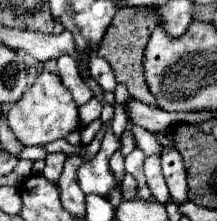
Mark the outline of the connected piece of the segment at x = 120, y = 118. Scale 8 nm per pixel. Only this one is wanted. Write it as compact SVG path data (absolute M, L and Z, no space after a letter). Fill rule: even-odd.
M113 106L114 117L112 121L112 131L120 138L127 125L127 115L124 106Z

